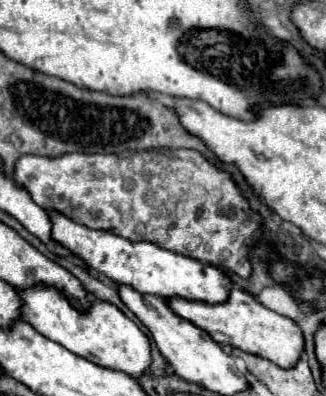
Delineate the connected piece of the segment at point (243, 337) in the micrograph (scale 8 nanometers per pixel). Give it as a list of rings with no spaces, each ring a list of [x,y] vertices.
[[[241,284],[233,286],[229,300],[223,304],[187,302],[183,298],[167,298],[167,304],[177,316],[181,316],[181,318],[193,322],[195,326],[199,326],[201,330],[205,330],[215,342],[231,344],[243,352],[271,360],[273,364],[277,364],[285,370],[295,368],[305,350],[305,338],[301,334],[301,328],[291,318],[265,308],[251,294],[247,294]]]

